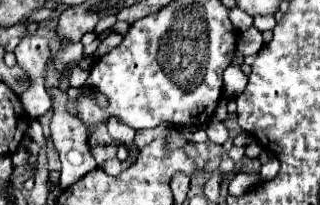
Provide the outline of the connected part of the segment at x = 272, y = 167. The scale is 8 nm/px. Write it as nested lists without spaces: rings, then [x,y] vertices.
[[[274,156],[267,164],[263,164],[260,176],[262,181],[270,181],[275,178],[280,169],[280,161],[277,156]]]

